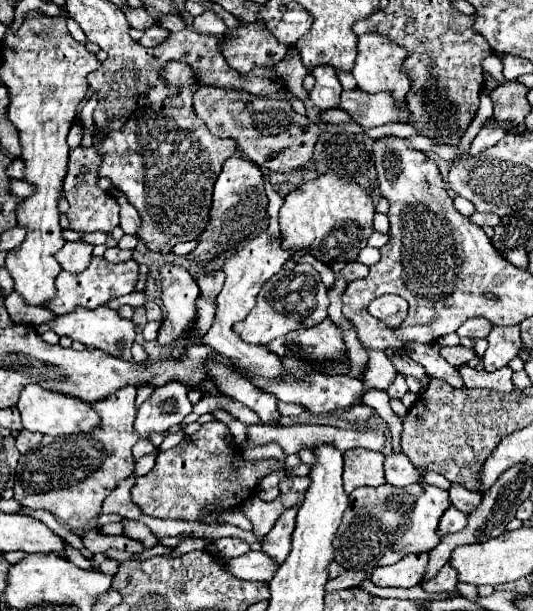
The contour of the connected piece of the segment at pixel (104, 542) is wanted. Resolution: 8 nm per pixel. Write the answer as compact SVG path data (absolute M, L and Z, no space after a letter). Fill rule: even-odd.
M90 528L84 532L82 536L82 544L98 554L98 552L106 552L110 548L116 548L116 550L128 550L128 552L142 552L142 544L136 542L136 540L130 540L126 536L104 536L98 532L98 528Z

